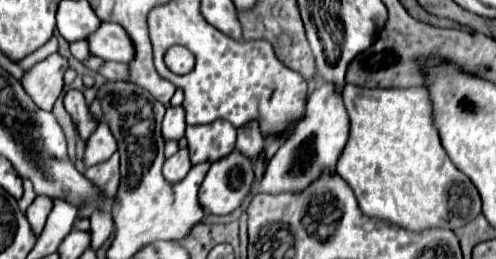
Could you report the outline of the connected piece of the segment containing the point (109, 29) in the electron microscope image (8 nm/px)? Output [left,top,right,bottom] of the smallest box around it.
[88,23,136,63]

